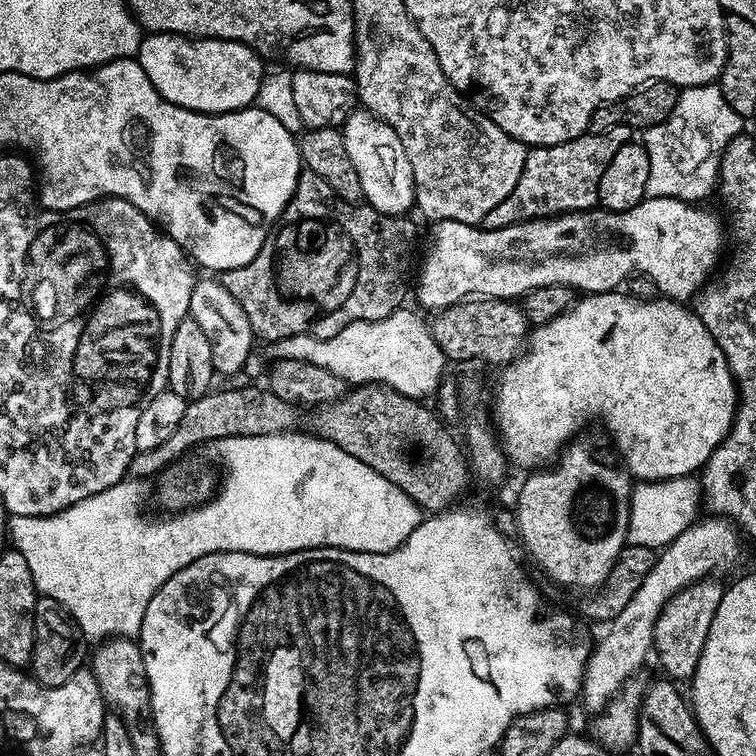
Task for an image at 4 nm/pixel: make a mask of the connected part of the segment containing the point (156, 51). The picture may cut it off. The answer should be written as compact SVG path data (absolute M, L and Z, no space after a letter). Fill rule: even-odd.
M172 32L147 33L141 39L136 59L151 84L167 101L208 115L249 107L256 99L266 71L263 57L244 43L187 37Z

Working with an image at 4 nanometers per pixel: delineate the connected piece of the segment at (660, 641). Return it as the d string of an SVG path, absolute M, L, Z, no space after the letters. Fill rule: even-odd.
M707 578L689 585L680 592L674 594L665 604L661 613L658 614L656 625L654 626L653 649L655 655L660 655L660 664L665 668L667 675L673 681L691 681L692 675L696 673L698 658L702 658L702 646L706 646L706 634L710 634L710 622L714 622L714 614L718 610L718 602L722 602L725 585L719 584L719 579Z

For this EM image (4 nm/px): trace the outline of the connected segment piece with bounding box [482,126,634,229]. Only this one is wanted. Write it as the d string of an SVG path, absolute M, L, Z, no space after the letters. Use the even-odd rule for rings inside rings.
M614 126L609 132L585 134L554 146L529 147L518 186L514 186L510 198L498 202L498 206L486 214L483 227L503 229L511 224L519 224L525 215L524 204L532 204L531 215L536 218L561 216L563 212L586 212L597 207L598 182L602 182L606 166L610 166L614 154L618 154L618 150L622 150L622 146L629 143L633 136L633 129Z

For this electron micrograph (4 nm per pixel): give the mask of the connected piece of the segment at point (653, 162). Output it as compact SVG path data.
M719 83L703 84L680 92L672 113L661 124L643 133L644 149L650 154L648 196L678 196L689 202L700 202L718 184L720 160L728 144L745 131L745 121L722 98Z

